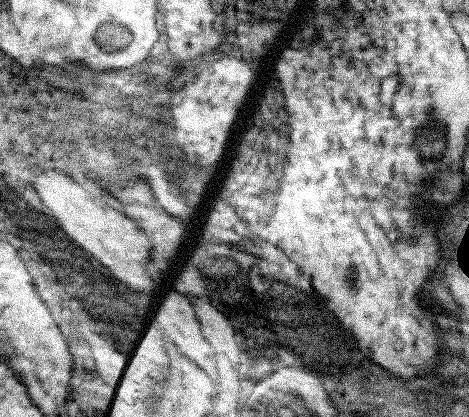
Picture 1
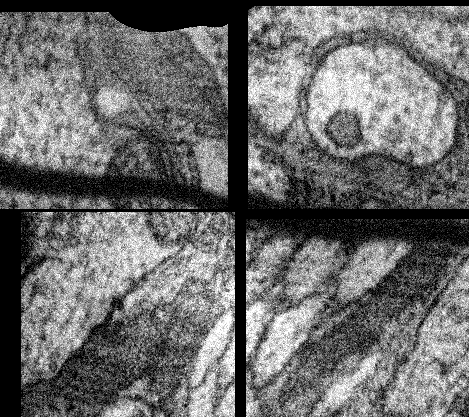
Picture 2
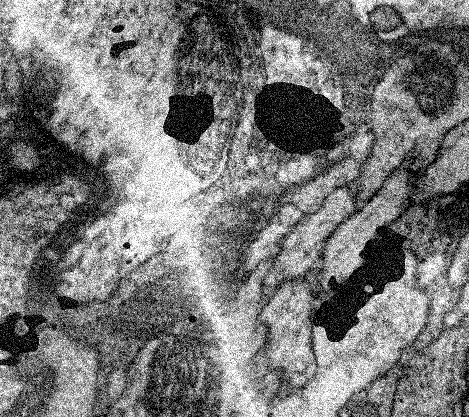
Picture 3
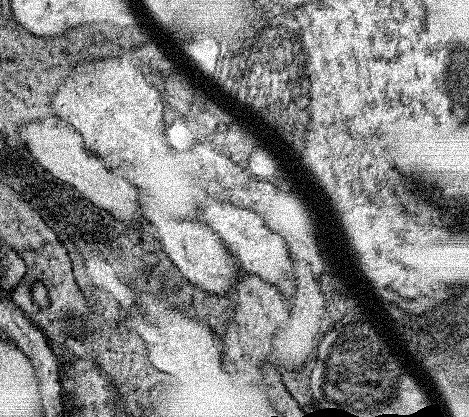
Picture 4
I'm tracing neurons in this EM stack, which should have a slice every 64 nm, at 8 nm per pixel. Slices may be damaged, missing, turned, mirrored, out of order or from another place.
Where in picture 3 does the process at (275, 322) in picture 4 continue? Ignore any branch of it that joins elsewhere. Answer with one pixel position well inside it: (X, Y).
(288, 314)

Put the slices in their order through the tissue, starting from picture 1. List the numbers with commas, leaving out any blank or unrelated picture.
1, 2, 4, 3

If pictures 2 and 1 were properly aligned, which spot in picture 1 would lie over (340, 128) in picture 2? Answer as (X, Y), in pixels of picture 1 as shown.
(117, 35)

